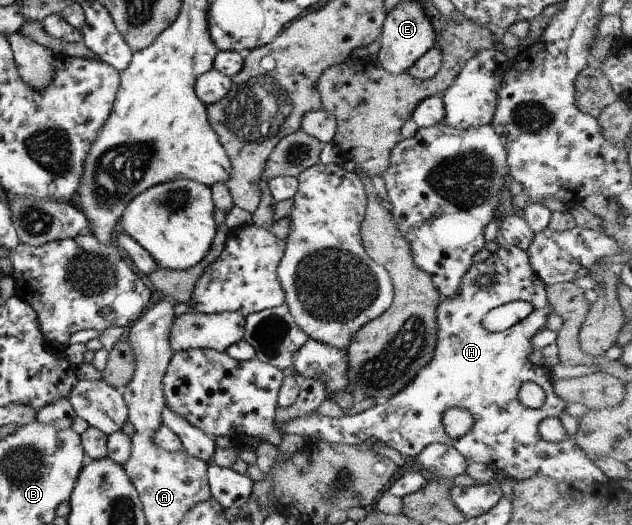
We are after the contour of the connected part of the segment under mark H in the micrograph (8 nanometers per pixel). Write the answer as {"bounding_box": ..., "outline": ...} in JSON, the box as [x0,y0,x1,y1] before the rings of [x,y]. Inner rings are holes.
{"bounding_box":[275,244,609,485],"outline":[[[500,244],[499,249],[490,253],[486,260],[471,264],[462,277],[457,295],[450,298],[443,297],[438,303],[436,311],[437,343],[432,358],[401,391],[387,401],[377,402],[373,408],[355,415],[336,418],[314,413],[310,416],[298,417],[285,425],[275,422],[277,431],[280,431],[282,436],[286,433],[303,436],[306,441],[321,440],[348,445],[362,445],[374,436],[407,458],[416,457],[429,444],[442,443],[452,445],[464,455],[468,462],[493,467],[494,470],[505,470],[507,478],[516,478],[517,481],[525,481],[535,476],[545,476],[566,483],[584,481],[588,485],[606,484],[609,478],[596,466],[596,463],[582,452],[574,440],[567,439],[560,443],[551,443],[545,441],[539,433],[539,424],[542,419],[559,417],[568,407],[564,399],[554,392],[551,369],[546,364],[543,349],[534,348],[531,341],[537,332],[545,328],[548,315],[553,312],[552,305],[547,299],[545,285],[545,282],[536,276],[529,261],[529,254],[525,250],[511,244]],[[480,275],[492,275],[493,280],[486,287],[482,287],[477,282]],[[512,301],[529,302],[532,306],[529,315],[518,324],[502,332],[486,330],[482,324],[483,318],[491,310]],[[525,382],[535,382],[544,389],[545,401],[539,409],[526,408],[518,400],[518,389]],[[454,407],[466,408],[474,418],[472,428],[457,439],[450,438],[442,424],[444,412]]]}

